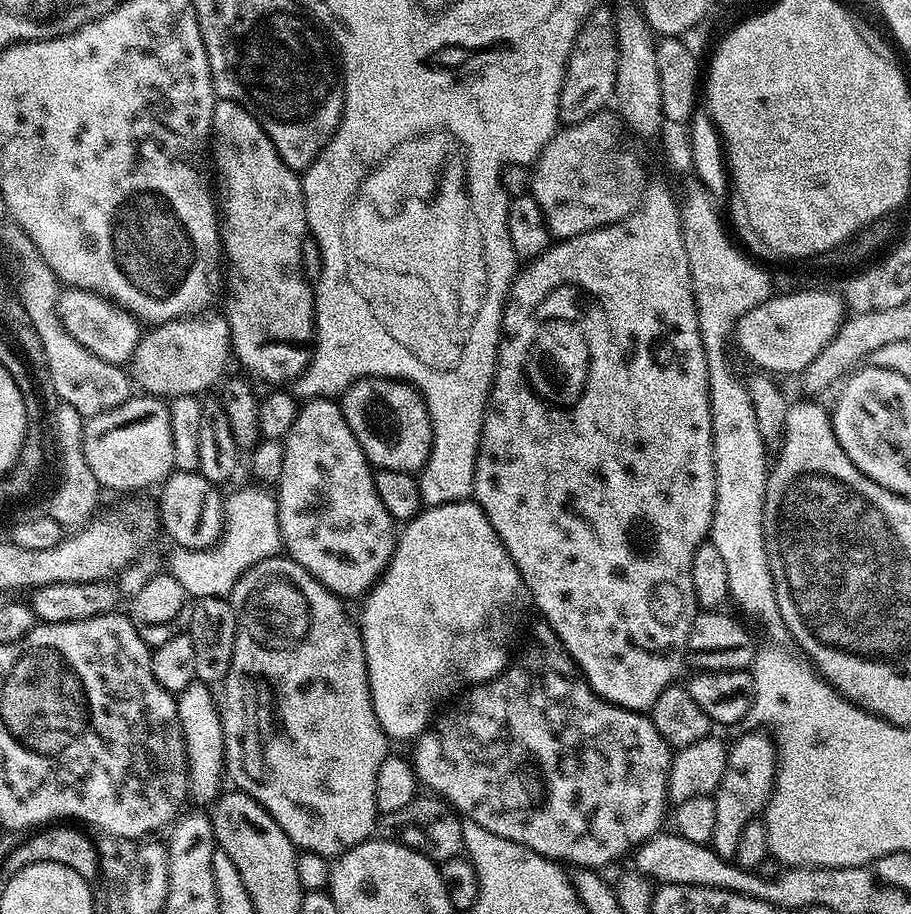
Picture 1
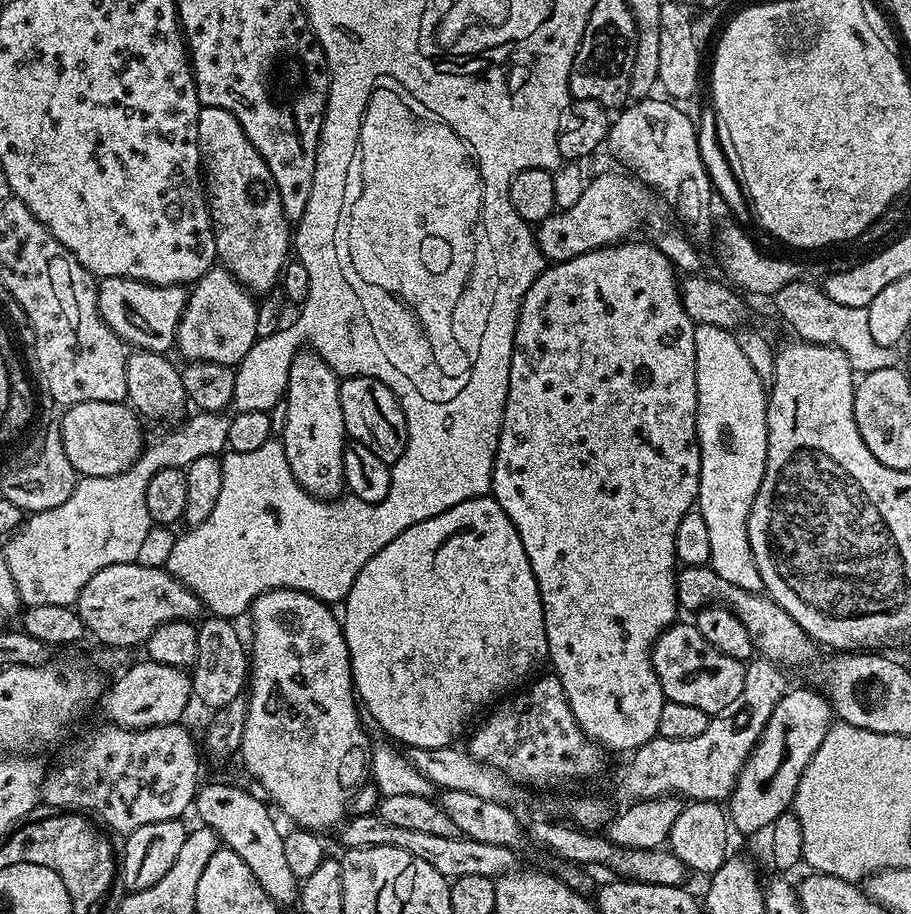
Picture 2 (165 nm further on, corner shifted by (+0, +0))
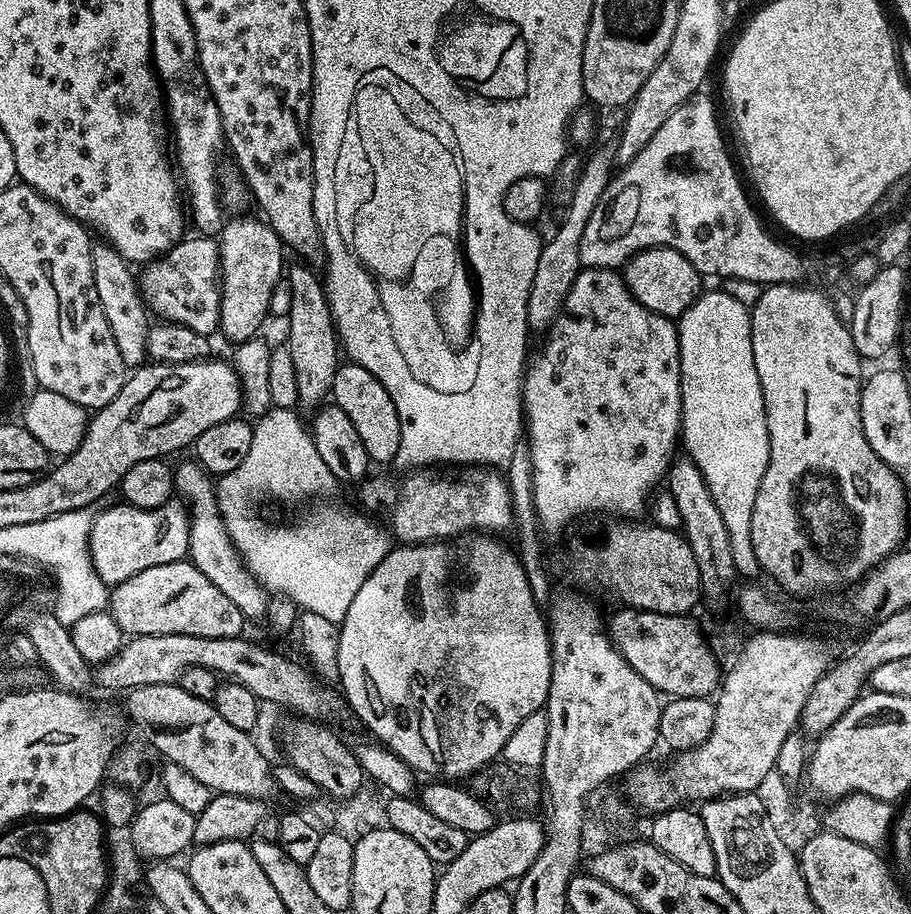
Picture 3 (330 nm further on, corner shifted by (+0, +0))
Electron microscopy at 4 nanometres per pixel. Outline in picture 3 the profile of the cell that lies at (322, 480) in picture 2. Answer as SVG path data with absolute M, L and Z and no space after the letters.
M296 263L298 264L293 268L291 265L286 272L286 281L292 297L286 317L286 346L290 350L290 359L294 362L294 379L298 382L299 403L319 405L332 391L334 374L342 363L342 345L336 334L336 325L332 322L332 311L328 306L328 296L324 293L321 277L316 277L316 272L307 263Z

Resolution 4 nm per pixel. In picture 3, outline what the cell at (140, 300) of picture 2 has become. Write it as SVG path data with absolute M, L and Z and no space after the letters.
M192 234L179 240L169 252L143 265L138 285L145 305L161 321L184 324L211 337L220 325L220 246L211 235Z

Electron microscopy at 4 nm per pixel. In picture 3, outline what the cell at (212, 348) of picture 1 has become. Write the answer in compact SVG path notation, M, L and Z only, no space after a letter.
M236 214L221 227L218 233L220 246L220 325L219 331L224 331L224 336L231 342L252 340L255 332L264 324L264 319L269 319L270 298L274 288L278 286L286 272L284 264L285 245L281 244L278 234L263 219L255 220L248 214Z

